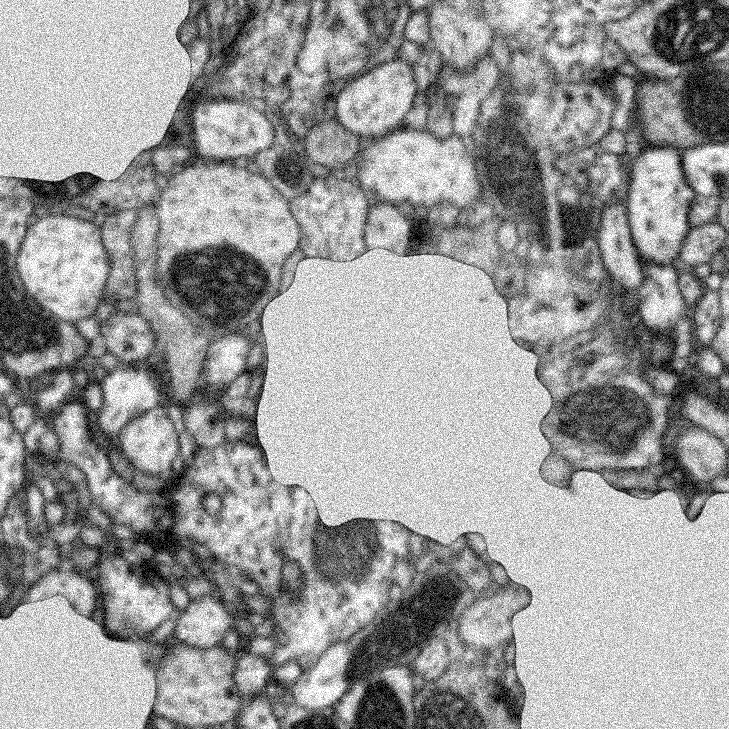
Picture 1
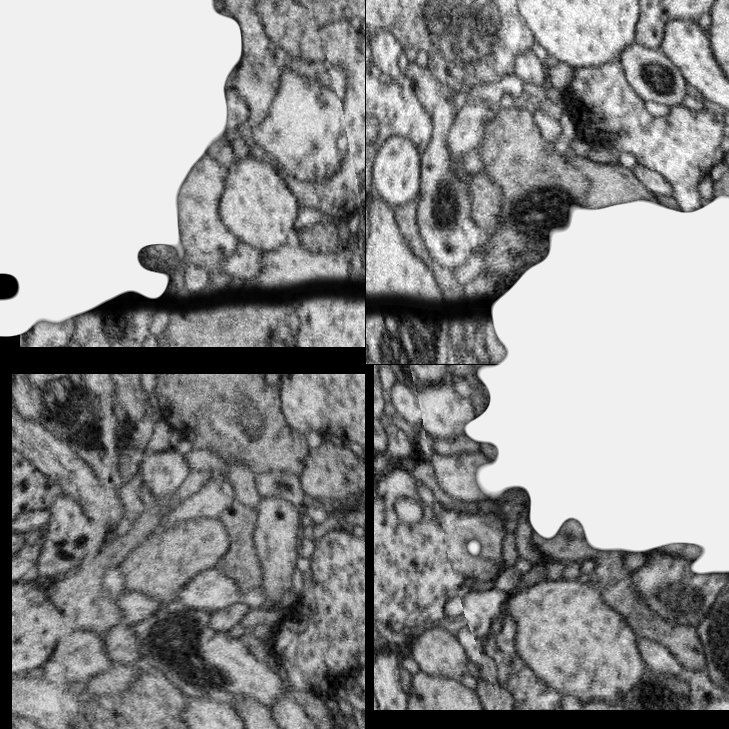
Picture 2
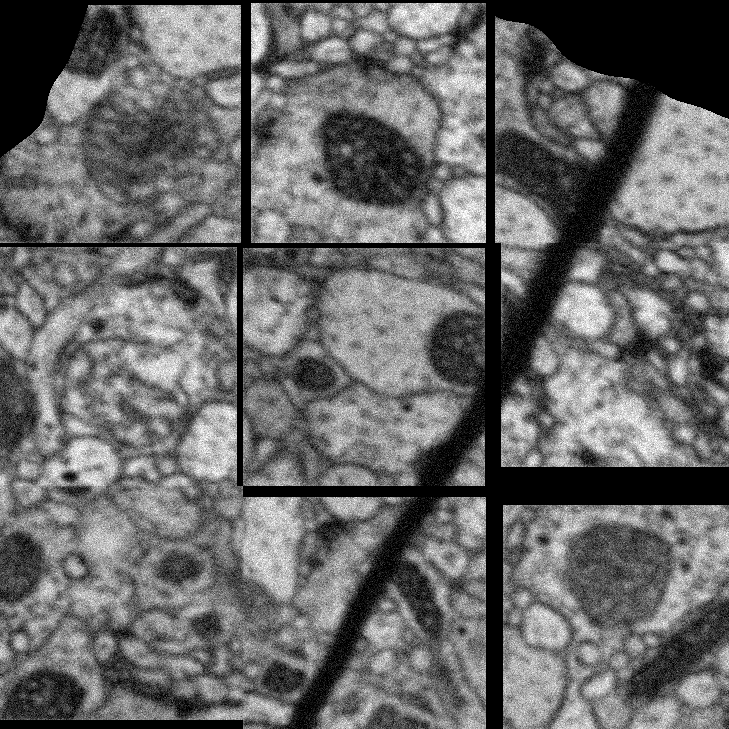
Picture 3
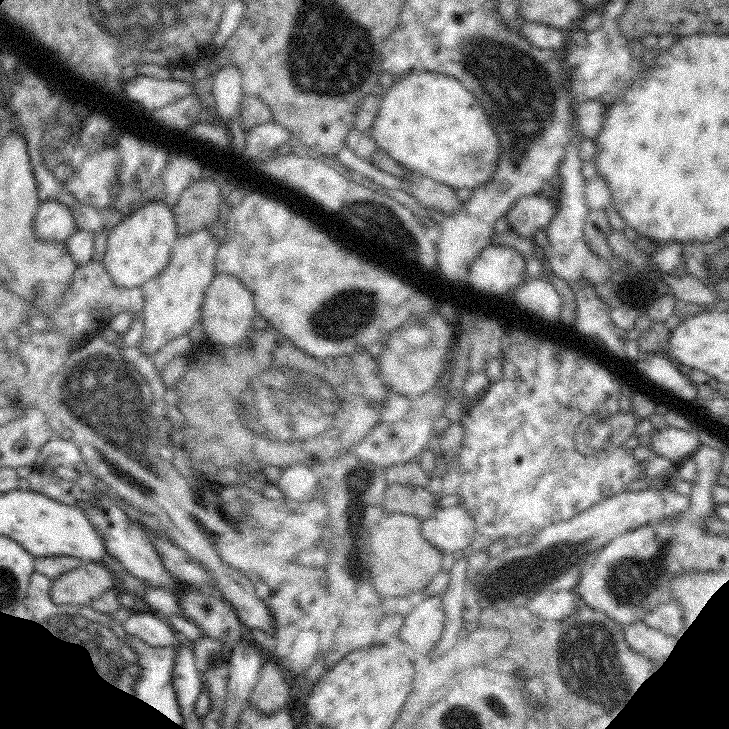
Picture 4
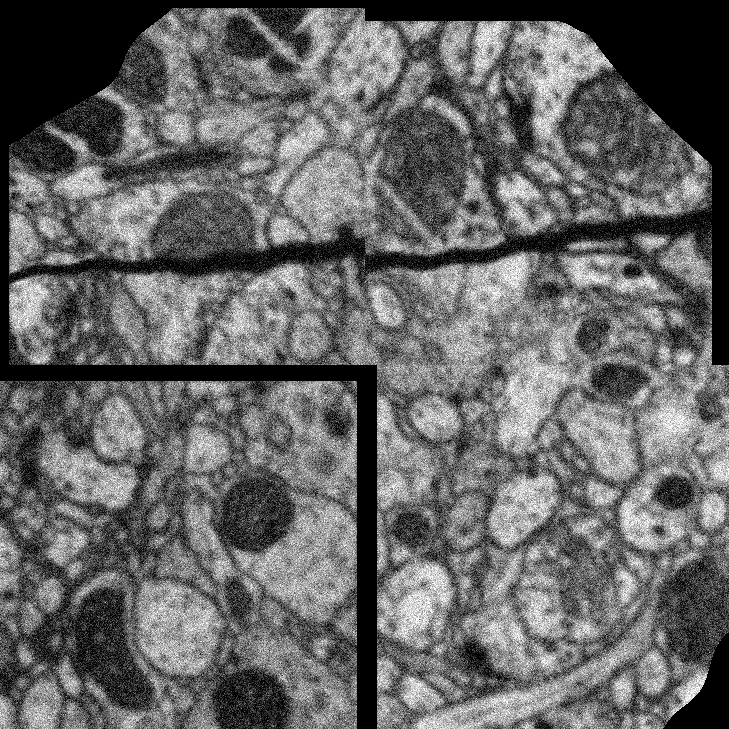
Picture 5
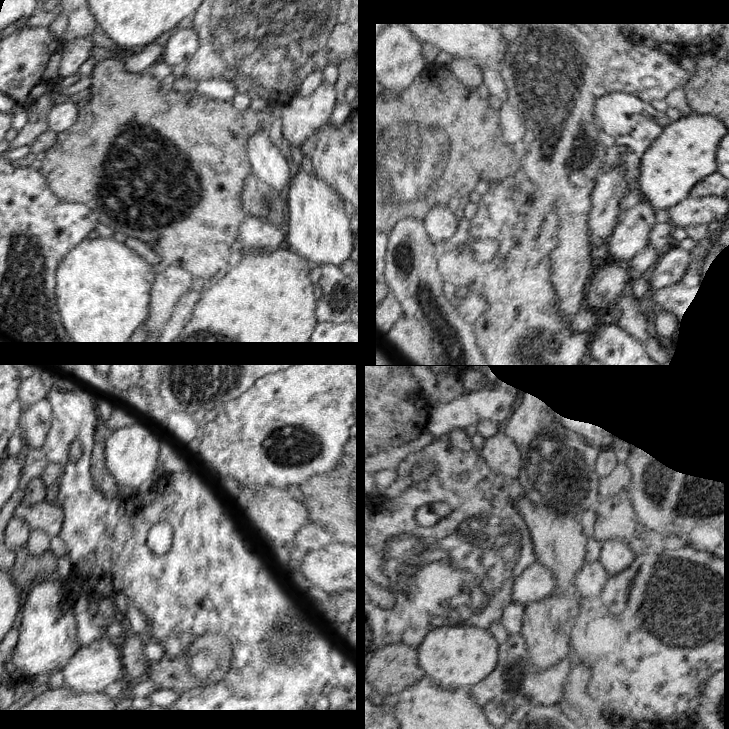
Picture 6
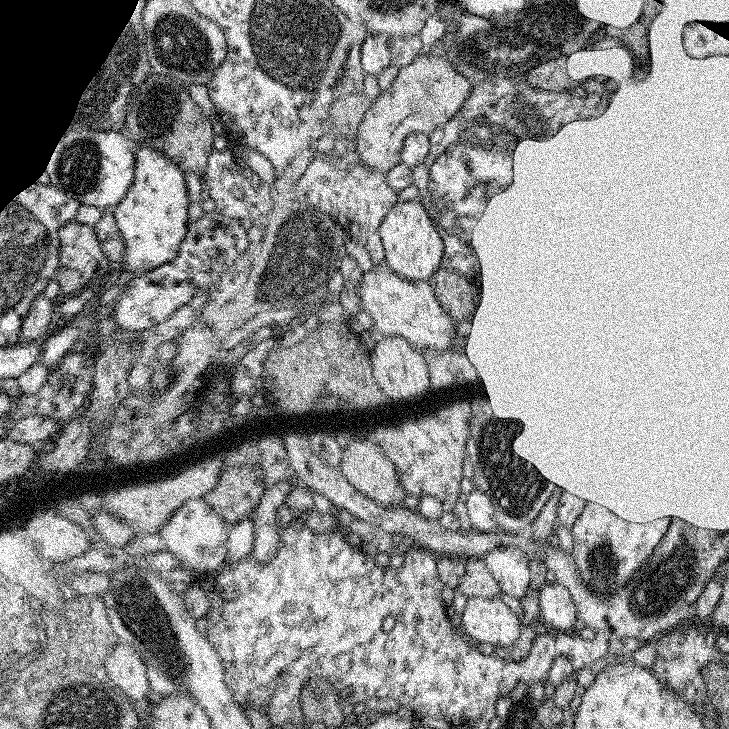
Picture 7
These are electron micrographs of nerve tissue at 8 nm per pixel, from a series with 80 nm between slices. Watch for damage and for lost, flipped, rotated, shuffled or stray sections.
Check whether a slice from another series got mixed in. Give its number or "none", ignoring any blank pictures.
none

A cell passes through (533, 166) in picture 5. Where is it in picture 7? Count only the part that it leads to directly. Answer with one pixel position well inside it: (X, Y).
(36, 322)

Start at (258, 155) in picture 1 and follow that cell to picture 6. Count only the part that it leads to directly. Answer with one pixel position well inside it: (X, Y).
(339, 295)

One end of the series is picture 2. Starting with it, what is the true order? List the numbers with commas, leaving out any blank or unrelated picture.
2, 7, 4, 6, 1, 3, 5

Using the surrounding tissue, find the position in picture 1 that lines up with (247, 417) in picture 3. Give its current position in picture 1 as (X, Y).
(343, 128)

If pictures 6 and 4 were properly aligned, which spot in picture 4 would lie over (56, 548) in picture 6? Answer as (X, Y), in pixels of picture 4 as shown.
(630, 340)

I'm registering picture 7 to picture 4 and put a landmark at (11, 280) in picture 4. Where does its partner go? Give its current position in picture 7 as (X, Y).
(366, 123)

